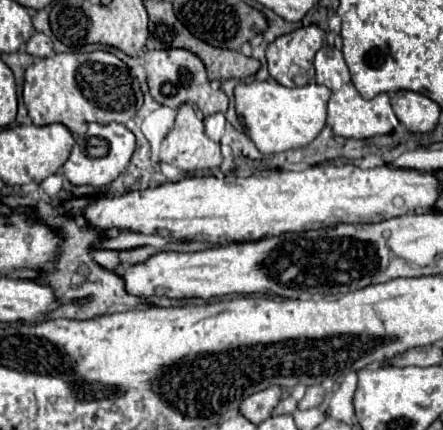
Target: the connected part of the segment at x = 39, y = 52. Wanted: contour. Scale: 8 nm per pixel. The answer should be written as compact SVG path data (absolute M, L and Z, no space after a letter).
M36 33L28 43L26 43L26 51L32 57L48 57L52 55L52 41L44 35L44 33Z

